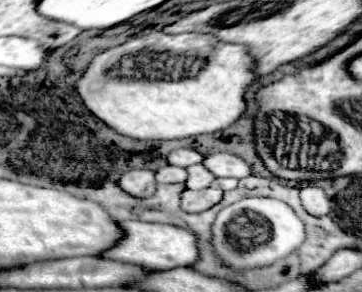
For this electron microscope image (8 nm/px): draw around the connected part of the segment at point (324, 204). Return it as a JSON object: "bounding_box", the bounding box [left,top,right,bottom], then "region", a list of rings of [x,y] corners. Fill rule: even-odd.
{"bounding_box":[301,184,331,216],"region":[[[307,184],[301,188],[301,200],[303,200],[303,208],[313,216],[325,216],[331,212],[329,198],[321,188],[313,184]]]}

